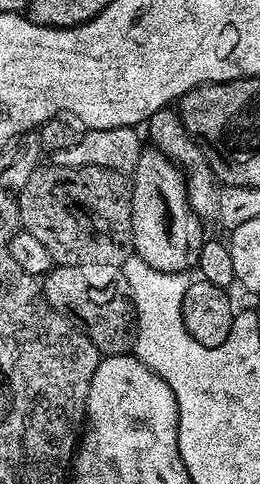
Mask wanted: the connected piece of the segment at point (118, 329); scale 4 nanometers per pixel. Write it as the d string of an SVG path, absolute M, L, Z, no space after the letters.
M114 265L53 266L42 279L49 305L71 317L82 328L101 356L126 355L136 345L136 306L123 267Z

